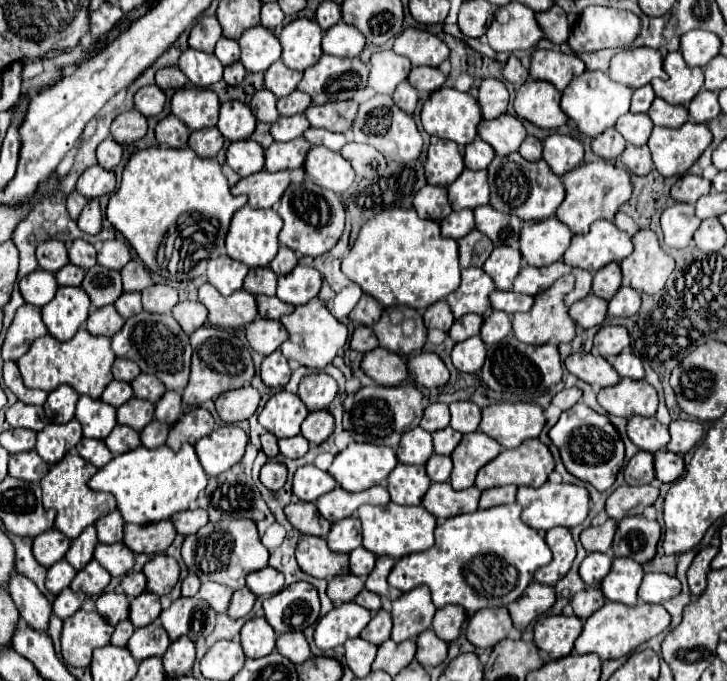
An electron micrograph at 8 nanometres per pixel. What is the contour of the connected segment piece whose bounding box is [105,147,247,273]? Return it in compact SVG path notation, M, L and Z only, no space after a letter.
M151 147L131 155L123 169L121 187L109 197L107 221L125 235L139 259L151 269L161 271L157 265L157 249L165 231L185 213L201 213L217 219L221 225L221 247L225 247L225 233L237 209L247 203L247 197L233 197L227 177L223 175L217 159L201 159L189 147L161 149Z

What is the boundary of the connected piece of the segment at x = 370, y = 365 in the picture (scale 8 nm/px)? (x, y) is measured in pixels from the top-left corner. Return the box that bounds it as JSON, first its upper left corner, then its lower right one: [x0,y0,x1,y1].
[361,347,407,385]

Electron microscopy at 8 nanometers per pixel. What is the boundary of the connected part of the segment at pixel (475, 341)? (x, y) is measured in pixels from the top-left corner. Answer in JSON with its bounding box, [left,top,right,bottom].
[451,337,487,373]

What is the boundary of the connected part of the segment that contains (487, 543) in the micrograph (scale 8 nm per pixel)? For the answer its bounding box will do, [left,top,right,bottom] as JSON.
[389,505,551,613]

